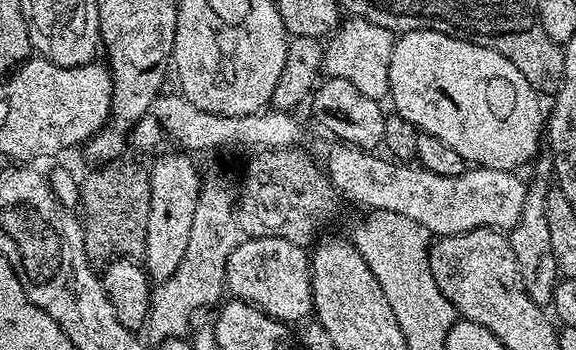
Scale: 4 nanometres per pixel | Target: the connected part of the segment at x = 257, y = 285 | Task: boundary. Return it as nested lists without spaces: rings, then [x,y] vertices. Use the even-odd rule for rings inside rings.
[[[247,237],[239,242],[227,262],[226,290],[288,325],[310,320],[315,310],[308,252],[281,237]]]

